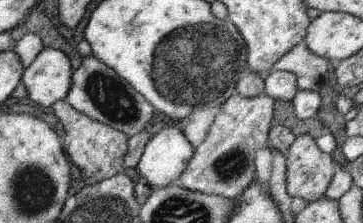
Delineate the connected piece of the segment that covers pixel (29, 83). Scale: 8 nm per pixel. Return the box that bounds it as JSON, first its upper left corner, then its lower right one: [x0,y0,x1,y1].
[20,47,72,107]

